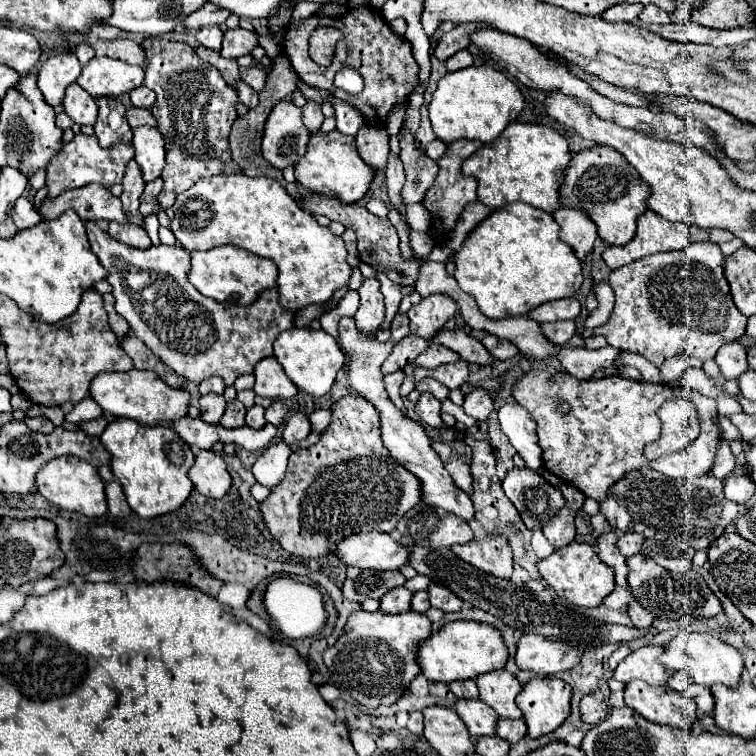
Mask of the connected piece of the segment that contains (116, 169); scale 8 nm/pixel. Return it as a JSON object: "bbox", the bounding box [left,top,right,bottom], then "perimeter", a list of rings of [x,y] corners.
{"bbox":[46,133,134,197],"perimeter":[[[78,133],[70,143],[66,143],[56,157],[52,157],[52,163],[48,163],[46,171],[46,185],[48,185],[48,197],[56,197],[66,189],[84,187],[90,183],[98,183],[102,187],[112,187],[116,183],[122,183],[122,177],[126,173],[128,161],[134,157],[134,147],[128,143],[112,145],[108,149],[102,149],[96,141],[96,135],[86,137]]]}

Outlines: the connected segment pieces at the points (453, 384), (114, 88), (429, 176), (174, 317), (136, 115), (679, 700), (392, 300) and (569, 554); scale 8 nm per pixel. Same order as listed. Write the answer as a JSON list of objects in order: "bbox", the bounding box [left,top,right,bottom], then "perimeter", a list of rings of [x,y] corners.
[{"bbox":[414,361,468,389],"perimeter":[[[456,361],[456,363],[440,365],[436,369],[422,369],[422,367],[414,369],[414,383],[418,383],[420,379],[428,379],[428,377],[444,383],[448,389],[462,387],[466,377],[468,377],[468,363],[466,361]]]},{"bbox":[76,57,144,99],"perimeter":[[[94,57],[82,67],[82,75],[76,83],[88,91],[94,99],[118,97],[130,93],[144,83],[144,69],[110,57]]]},{"bbox":[398,127,438,205],"perimeter":[[[402,127],[398,137],[400,137],[400,159],[406,171],[406,183],[400,197],[404,197],[404,205],[410,205],[424,199],[426,189],[432,185],[436,177],[438,165],[436,161],[426,157],[424,151],[418,149],[412,131]]]},{"bbox":[86,221,296,385],"perimeter":[[[86,221],[86,231],[90,251],[108,271],[106,281],[114,287],[116,311],[124,315],[134,335],[144,341],[160,361],[192,383],[200,383],[210,375],[220,375],[226,385],[232,385],[236,377],[252,373],[260,359],[272,357],[274,339],[282,331],[294,327],[296,313],[280,305],[276,287],[262,291],[252,305],[238,305],[234,301],[220,305],[188,283],[186,249],[176,245],[132,249],[112,239],[94,221]]]},{"bbox":[126,107,156,129],"perimeter":[[[130,107],[130,109],[126,109],[126,119],[128,119],[128,125],[130,125],[132,129],[142,127],[142,125],[156,127],[156,119],[154,119],[152,111],[148,111],[148,109],[136,109],[136,107]]]},{"bbox":[624,681,698,729],"perimeter":[[[632,681],[624,689],[624,703],[644,719],[660,725],[690,729],[698,721],[694,699],[670,687],[652,687],[642,681]]]},{"bbox":[376,272,414,329],"perimeter":[[[376,272],[376,277],[381,283],[381,292],[384,295],[385,317],[382,329],[388,329],[390,323],[392,323],[392,319],[394,319],[394,315],[398,313],[398,307],[400,307],[402,297],[410,295],[410,293],[414,291],[414,287],[396,285],[396,283],[392,283],[384,273]]]},{"bbox":[538,541,614,607],"perimeter":[[[572,541],[566,547],[556,549],[550,557],[538,563],[538,569],[556,593],[576,607],[596,607],[614,589],[614,569],[600,561],[594,547],[588,543]]]}]

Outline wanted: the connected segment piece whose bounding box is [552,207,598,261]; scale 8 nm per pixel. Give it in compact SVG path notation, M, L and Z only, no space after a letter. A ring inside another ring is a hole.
M560 207L552 213L552 217L560 225L560 239L576 251L578 259L584 261L598 237L594 221L584 211L572 207Z

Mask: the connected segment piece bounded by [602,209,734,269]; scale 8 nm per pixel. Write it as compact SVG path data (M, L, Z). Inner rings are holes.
M646 209L642 213L642 217L638 219L638 231L636 231L636 237L626 243L624 247L606 247L604 253L602 253L602 259L606 261L606 265L610 269L618 269L618 267L624 267L636 259L642 259L646 255L652 255L652 253L658 253L658 251L682 251L686 249L688 245L696 243L696 241L710 241L710 243L726 243L726 241L732 241L734 235L728 233L726 229L700 229L696 225L684 225L684 223L672 223L672 221L666 221L664 217L660 217L658 213L652 213L650 209Z

